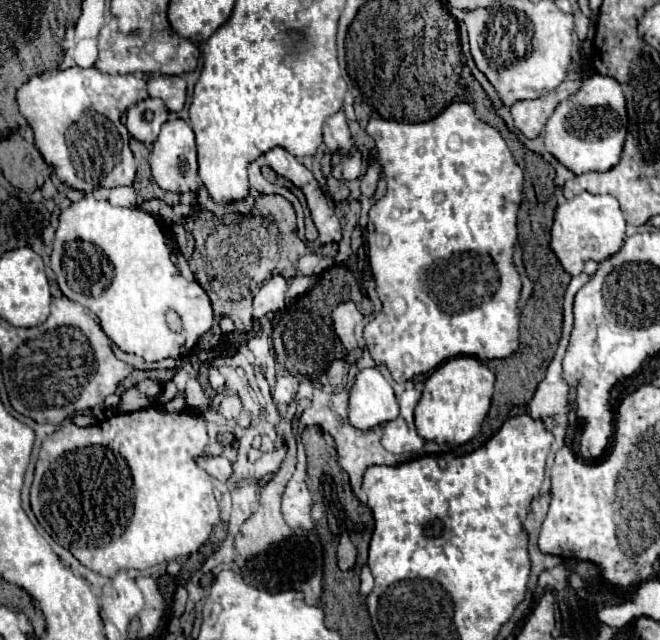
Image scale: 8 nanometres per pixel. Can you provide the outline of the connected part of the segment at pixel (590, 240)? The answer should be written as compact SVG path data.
M581 193L569 201L563 201L555 209L555 223L551 227L551 249L569 275L581 275L587 261L605 261L625 243L625 217L619 209L617 199L611 195Z

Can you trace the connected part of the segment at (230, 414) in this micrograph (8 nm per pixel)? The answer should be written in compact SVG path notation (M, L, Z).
M225 397L223 399L223 403L219 405L219 411L223 413L223 417L227 417L227 419L235 419L237 415L239 415L239 411L241 411L241 401L237 399L237 397Z

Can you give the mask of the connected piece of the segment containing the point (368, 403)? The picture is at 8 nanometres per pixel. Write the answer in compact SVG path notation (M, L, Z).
M363 369L351 387L349 421L361 431L393 421L399 415L393 387L377 369Z

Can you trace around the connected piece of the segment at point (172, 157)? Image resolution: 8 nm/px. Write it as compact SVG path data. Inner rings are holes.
M171 117L163 127L161 133L157 137L157 141L153 143L153 151L149 155L149 165L151 165L151 173L155 183L165 189L165 191L173 191L173 193L197 193L201 183L197 177L197 153L195 153L195 135L189 127L189 123L185 123L179 117Z

